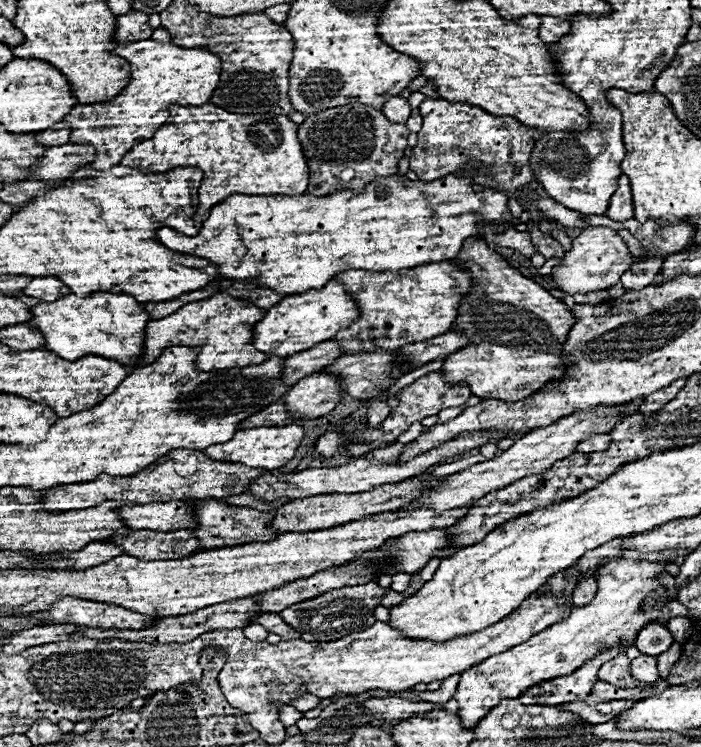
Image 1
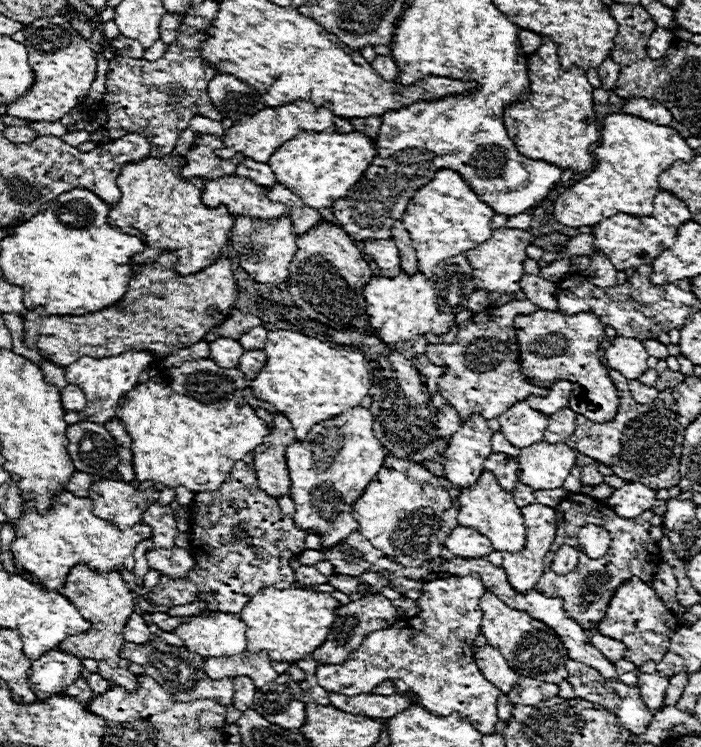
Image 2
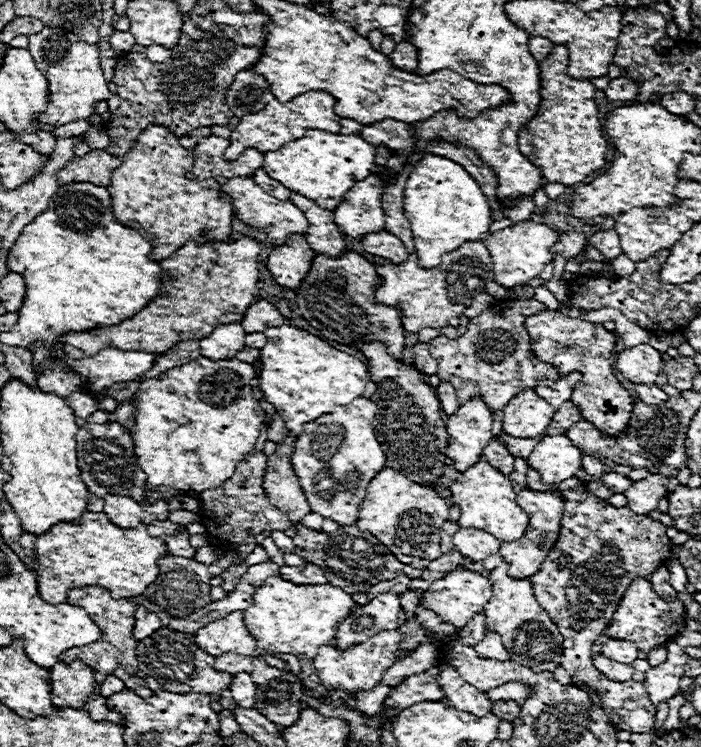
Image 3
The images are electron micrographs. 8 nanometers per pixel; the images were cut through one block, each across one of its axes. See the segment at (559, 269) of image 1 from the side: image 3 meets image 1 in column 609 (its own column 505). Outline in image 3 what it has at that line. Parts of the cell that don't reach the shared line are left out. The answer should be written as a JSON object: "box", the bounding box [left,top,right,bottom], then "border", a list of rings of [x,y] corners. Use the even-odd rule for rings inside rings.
{"box":[482,220,558,288],"border":[[[532,220],[492,232],[482,242],[488,248],[494,262],[494,282],[498,282],[504,288],[528,284],[532,278],[536,278],[542,272],[542,268],[548,262],[552,262],[554,254],[550,252],[550,248],[556,244],[556,240],[558,240],[558,232],[550,230],[544,224],[536,224]]]}

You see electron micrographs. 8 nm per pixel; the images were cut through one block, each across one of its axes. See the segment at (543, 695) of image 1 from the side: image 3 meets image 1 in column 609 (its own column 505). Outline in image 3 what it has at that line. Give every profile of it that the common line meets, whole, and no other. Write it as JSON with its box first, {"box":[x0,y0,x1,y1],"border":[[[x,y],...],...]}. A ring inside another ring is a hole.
{"box":[474,630,508,660],"border":[[[486,630],[486,636],[482,642],[478,642],[474,646],[476,654],[480,654],[480,658],[496,658],[496,660],[508,660],[508,650],[504,648],[502,640],[500,640],[500,634],[496,632],[490,632]]]}

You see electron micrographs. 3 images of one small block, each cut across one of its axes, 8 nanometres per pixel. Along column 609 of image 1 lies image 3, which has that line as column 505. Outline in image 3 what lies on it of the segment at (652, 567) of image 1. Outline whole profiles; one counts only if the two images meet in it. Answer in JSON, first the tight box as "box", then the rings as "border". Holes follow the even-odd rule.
{"box":[484,562,562,672],"border":[[[502,562],[490,574],[492,598],[484,606],[486,626],[502,634],[502,642],[514,662],[520,662],[522,666],[532,666],[532,670],[536,672],[544,672],[544,670],[554,672],[556,666],[560,664],[560,650],[562,650],[560,632],[552,622],[552,618],[548,616],[548,612],[538,604],[536,596],[532,594],[530,580],[510,578],[506,570],[508,564]]]}

